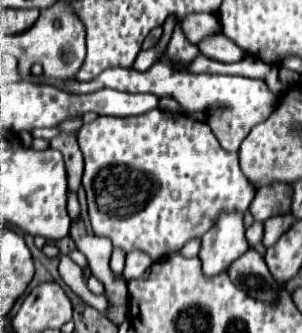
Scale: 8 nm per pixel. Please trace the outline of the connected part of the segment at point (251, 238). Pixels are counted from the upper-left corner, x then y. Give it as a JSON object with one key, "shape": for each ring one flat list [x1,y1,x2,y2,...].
{"shape":[[254,221,254,223,246,229,246,239,248,239,248,243,250,243,250,245,260,243,262,233,264,233,264,223,262,223,262,221]]}

